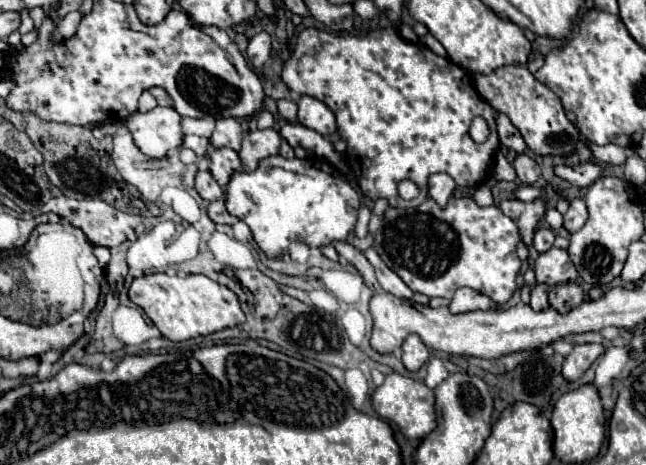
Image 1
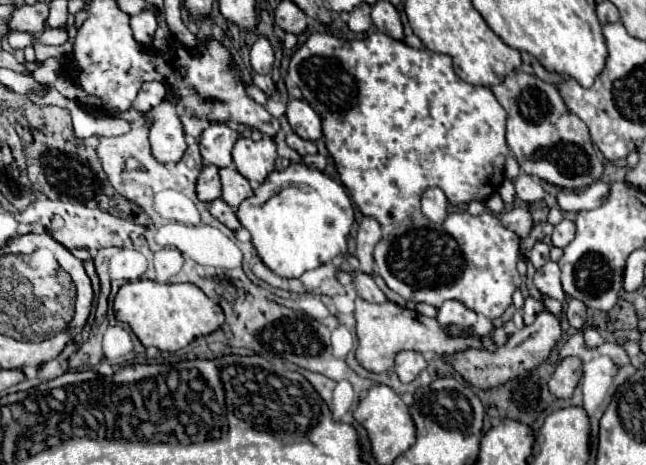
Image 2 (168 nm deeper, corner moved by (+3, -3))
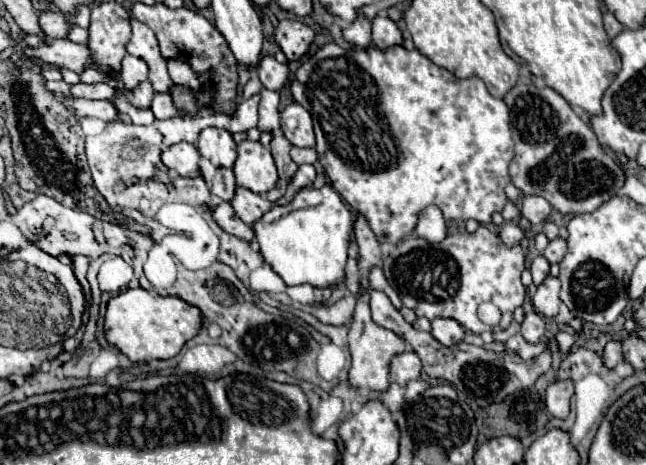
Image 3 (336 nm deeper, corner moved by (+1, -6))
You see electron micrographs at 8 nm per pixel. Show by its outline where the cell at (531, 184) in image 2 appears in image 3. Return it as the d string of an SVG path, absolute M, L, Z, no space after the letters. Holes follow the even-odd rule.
M524 195L522 197L522 217L526 217L530 223L542 223L550 217L552 207L548 205L548 201L544 201L544 197L532 197L532 195Z

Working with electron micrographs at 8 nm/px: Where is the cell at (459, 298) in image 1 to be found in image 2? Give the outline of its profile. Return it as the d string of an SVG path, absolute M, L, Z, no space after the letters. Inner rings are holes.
M450 300L442 304L442 308L436 314L436 320L446 330L450 328L462 330L462 328L472 328L474 322L478 320L478 314L474 314L472 310L466 310L466 306L462 306L460 302Z

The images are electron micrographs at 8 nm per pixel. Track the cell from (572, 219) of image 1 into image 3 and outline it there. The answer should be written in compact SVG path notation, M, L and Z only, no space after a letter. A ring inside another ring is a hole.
M556 237L548 243L548 247L544 249L544 257L550 261L550 263L560 263L564 253L566 253L568 245L566 245L566 239L564 237Z

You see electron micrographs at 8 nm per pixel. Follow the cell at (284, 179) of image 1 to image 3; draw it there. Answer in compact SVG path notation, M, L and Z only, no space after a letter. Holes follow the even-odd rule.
M330 183L316 189L312 185L300 189L286 205L274 205L254 225L254 233L260 245L264 261L282 277L286 285L310 283L314 287L326 287L344 279L344 267L348 259L348 241L354 227L354 219L342 197ZM302 201L302 207L292 205Z

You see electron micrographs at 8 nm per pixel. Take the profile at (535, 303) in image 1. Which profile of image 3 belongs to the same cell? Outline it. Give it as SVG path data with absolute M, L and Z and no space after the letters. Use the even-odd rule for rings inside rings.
M530 311L530 313L526 313L526 317L524 317L524 321L522 321L520 333L524 335L524 339L526 339L528 343L538 343L540 337L544 335L544 327L546 327L544 317L538 315L536 311Z

